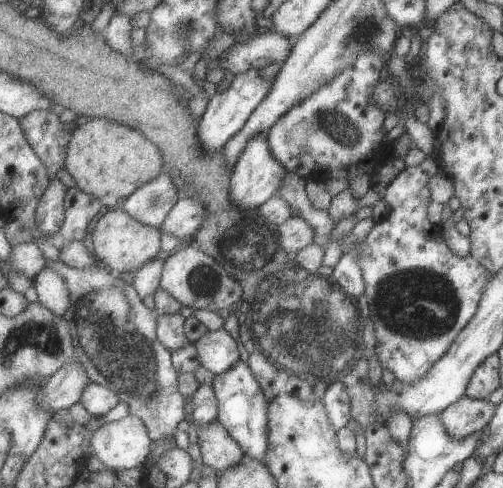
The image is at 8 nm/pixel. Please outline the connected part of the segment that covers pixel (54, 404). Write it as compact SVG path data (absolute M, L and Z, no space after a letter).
M77 360L61 367L42 387L37 406L51 414L68 409L82 399L88 384L92 383L87 371Z

